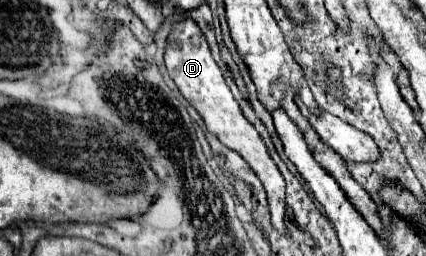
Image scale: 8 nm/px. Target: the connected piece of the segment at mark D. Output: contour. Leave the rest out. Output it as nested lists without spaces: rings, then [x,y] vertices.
[[[191,17],[173,23],[171,33],[167,37],[167,47],[165,47],[165,67],[167,67],[169,77],[179,87],[181,95],[203,117],[203,121],[207,125],[207,131],[213,133],[225,147],[237,151],[251,165],[251,169],[257,173],[257,177],[261,179],[261,183],[267,191],[267,201],[269,201],[269,207],[271,207],[273,227],[277,231],[285,233],[287,227],[283,223],[283,215],[285,215],[285,181],[283,181],[283,175],[279,173],[273,159],[269,157],[267,147],[265,147],[263,139],[259,137],[259,133],[255,131],[255,127],[241,113],[239,103],[233,99],[225,79],[223,79],[221,69],[217,67],[217,63],[211,57],[205,35],[201,33],[201,29],[197,27],[197,23]]]

